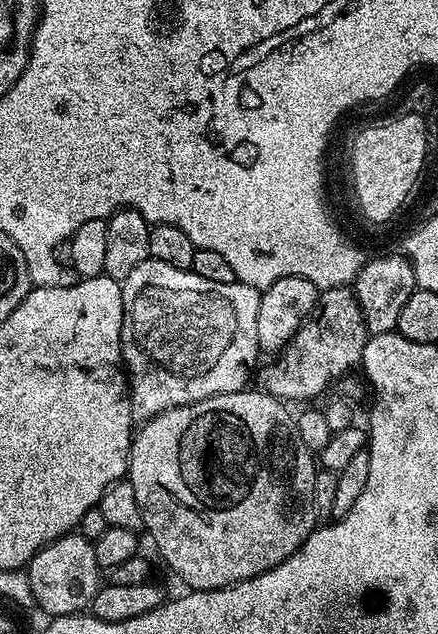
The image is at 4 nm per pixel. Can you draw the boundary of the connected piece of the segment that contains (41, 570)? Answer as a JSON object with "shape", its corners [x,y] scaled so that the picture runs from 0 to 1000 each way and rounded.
{"shape":[[[176,841],[139,844],[107,860],[94,863],[55,901],[68,918],[73,942],[84,962],[107,964],[107,972],[176,970],[203,959],[208,948],[219,942],[228,924],[228,896],[219,891],[215,858]]]}

